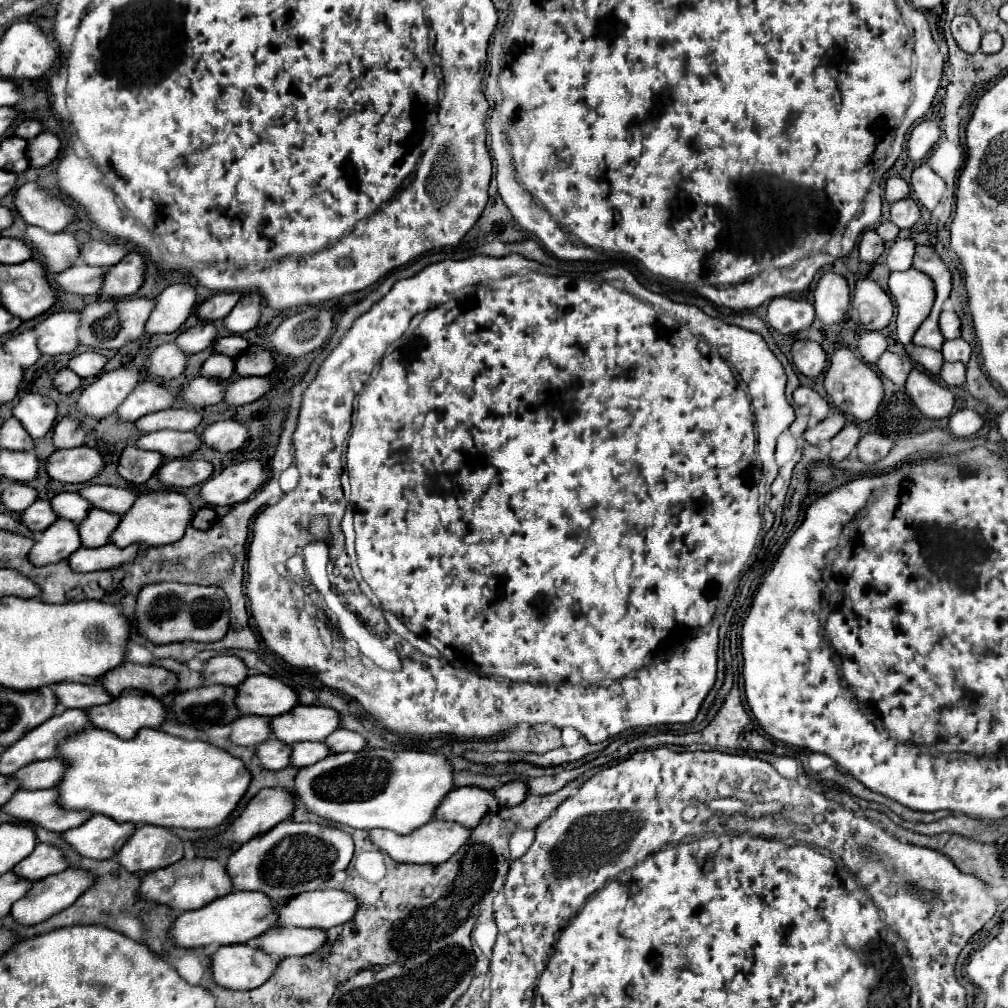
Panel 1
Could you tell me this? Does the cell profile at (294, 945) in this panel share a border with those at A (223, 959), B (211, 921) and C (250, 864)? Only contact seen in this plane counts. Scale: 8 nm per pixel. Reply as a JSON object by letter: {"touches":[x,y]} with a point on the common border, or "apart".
{"A":{"touches":[265,951]},"B":{"touches":[264,931]},"C":"apart"}

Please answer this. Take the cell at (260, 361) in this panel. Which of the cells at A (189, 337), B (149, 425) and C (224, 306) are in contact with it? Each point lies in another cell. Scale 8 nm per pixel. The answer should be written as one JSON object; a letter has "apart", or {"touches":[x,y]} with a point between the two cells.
{"A":"apart","B":"apart","C":"apart"}

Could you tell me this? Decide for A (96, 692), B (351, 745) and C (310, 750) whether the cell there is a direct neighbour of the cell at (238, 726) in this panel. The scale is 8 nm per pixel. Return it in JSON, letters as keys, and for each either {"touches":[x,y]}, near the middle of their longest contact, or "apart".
{"A":"apart","B":"apart","C":"apart"}

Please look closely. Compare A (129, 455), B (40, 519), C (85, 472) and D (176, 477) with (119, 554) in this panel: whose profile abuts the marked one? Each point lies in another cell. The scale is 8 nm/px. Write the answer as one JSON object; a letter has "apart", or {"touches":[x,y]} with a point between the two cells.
{"A":"apart","B":"apart","C":"apart","D":"apart"}

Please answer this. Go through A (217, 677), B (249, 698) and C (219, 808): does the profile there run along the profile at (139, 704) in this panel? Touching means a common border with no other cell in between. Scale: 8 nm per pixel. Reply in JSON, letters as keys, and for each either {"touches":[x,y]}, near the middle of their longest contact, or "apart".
{"A":"apart","B":"apart","C":{"touches":[122,737]}}

